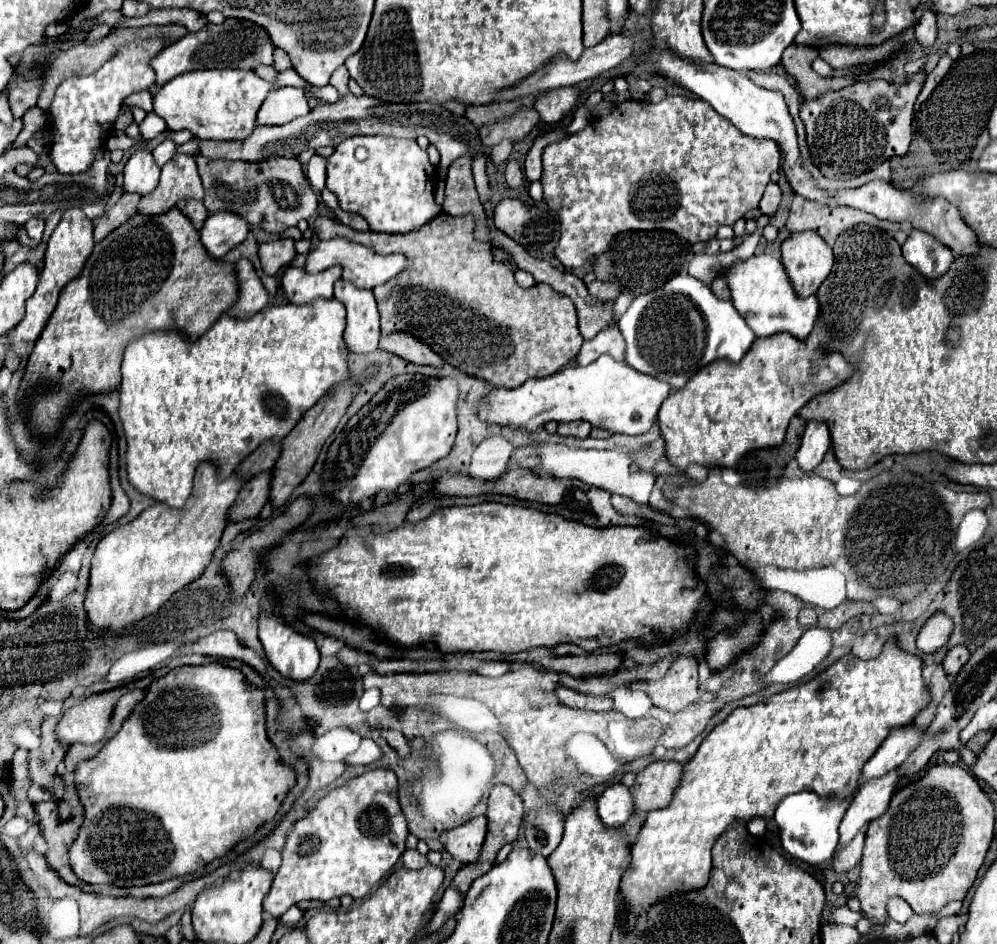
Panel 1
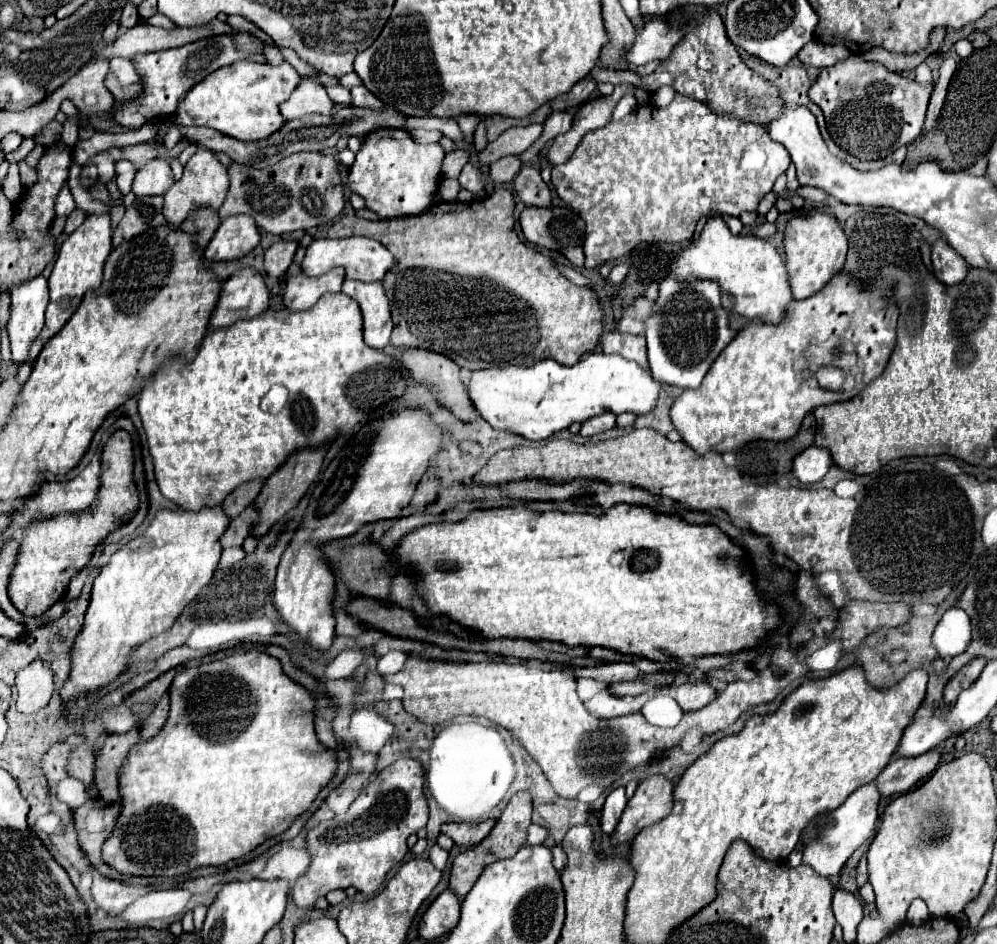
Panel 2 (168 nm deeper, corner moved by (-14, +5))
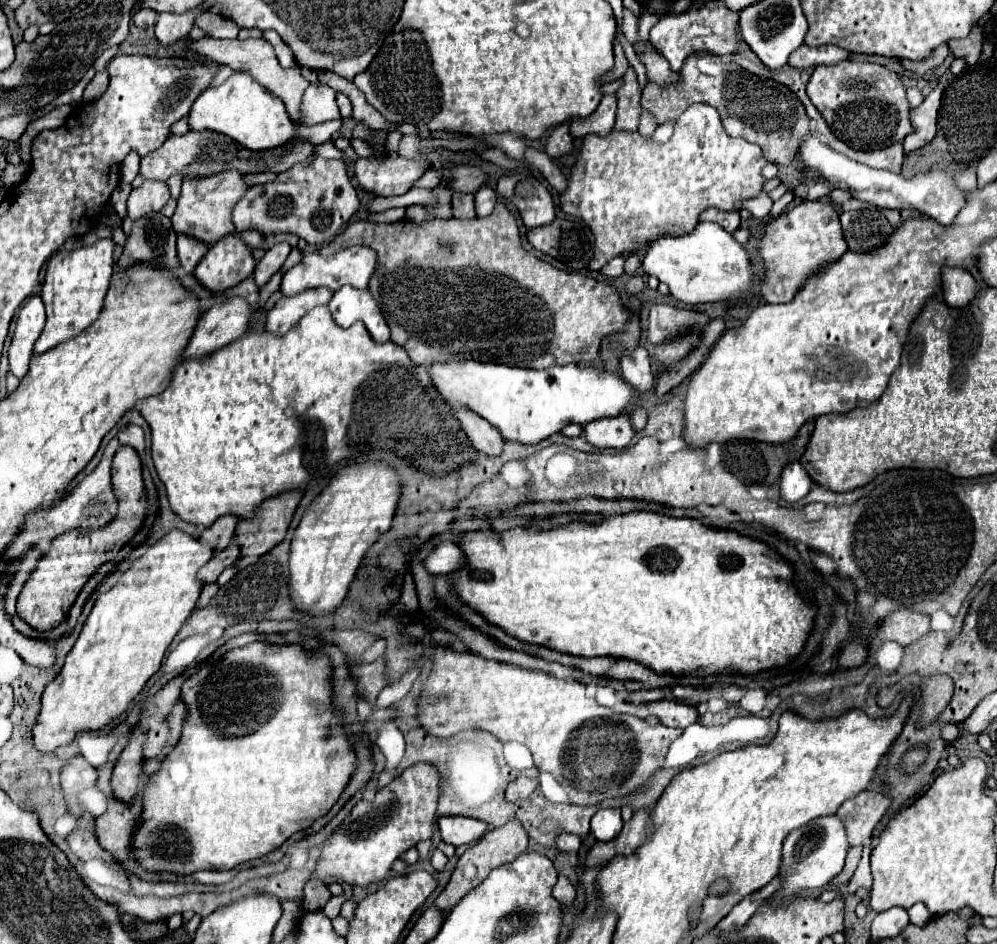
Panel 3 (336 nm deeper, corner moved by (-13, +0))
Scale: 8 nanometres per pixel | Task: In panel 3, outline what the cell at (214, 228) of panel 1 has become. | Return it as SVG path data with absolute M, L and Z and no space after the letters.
M227 235L209 247L195 269L195 277L211 293L223 293L247 279L253 267L255 259L249 247L237 235Z

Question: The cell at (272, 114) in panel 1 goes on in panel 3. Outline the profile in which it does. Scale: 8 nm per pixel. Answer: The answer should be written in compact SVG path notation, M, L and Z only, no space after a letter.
M309 85L303 97L303 119L301 125L317 125L331 119L339 119L339 107L335 103L337 91L329 85Z

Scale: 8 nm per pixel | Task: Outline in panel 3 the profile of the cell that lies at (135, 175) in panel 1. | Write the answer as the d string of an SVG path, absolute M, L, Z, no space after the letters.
M143 181L139 189L133 189L127 201L127 213L133 221L141 215L157 213L169 201L169 187L163 181Z

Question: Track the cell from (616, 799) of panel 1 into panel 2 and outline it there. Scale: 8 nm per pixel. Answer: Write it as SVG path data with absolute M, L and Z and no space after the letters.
M620 786L616 790L610 792L610 796L606 798L604 802L604 808L602 808L602 830L606 834L612 834L616 824L620 822L620 816L624 812L624 806L628 806L628 798L626 798L626 788Z

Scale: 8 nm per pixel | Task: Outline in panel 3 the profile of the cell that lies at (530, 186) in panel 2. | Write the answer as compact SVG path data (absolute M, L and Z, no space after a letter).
M503 177L497 185L497 193L501 193L519 209L523 223L529 229L549 225L555 219L553 199L535 177Z

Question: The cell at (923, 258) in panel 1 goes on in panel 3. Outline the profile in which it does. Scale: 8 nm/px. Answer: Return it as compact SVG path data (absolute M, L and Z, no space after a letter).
M955 267L943 269L943 293L947 305L967 307L973 301L973 295L977 295L977 291L979 291L977 281L969 271Z

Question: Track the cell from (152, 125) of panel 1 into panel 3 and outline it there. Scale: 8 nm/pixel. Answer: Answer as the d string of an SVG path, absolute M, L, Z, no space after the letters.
M129 153L129 157L121 165L121 173L123 173L125 183L131 183L135 179L135 175L139 173L139 157L137 157L137 153Z

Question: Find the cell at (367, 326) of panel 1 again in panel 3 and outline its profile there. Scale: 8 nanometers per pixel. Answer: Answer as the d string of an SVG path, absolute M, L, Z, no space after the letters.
M345 285L331 297L327 307L339 327L351 327L355 321L363 321L377 343L389 341L389 327L367 289Z

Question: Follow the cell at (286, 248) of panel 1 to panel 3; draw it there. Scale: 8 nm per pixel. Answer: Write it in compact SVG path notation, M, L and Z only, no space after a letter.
M277 243L275 247L271 247L263 255L263 259L255 265L255 273L253 273L253 279L259 287L263 287L281 269L281 265L285 263L289 251L291 251L289 243Z

